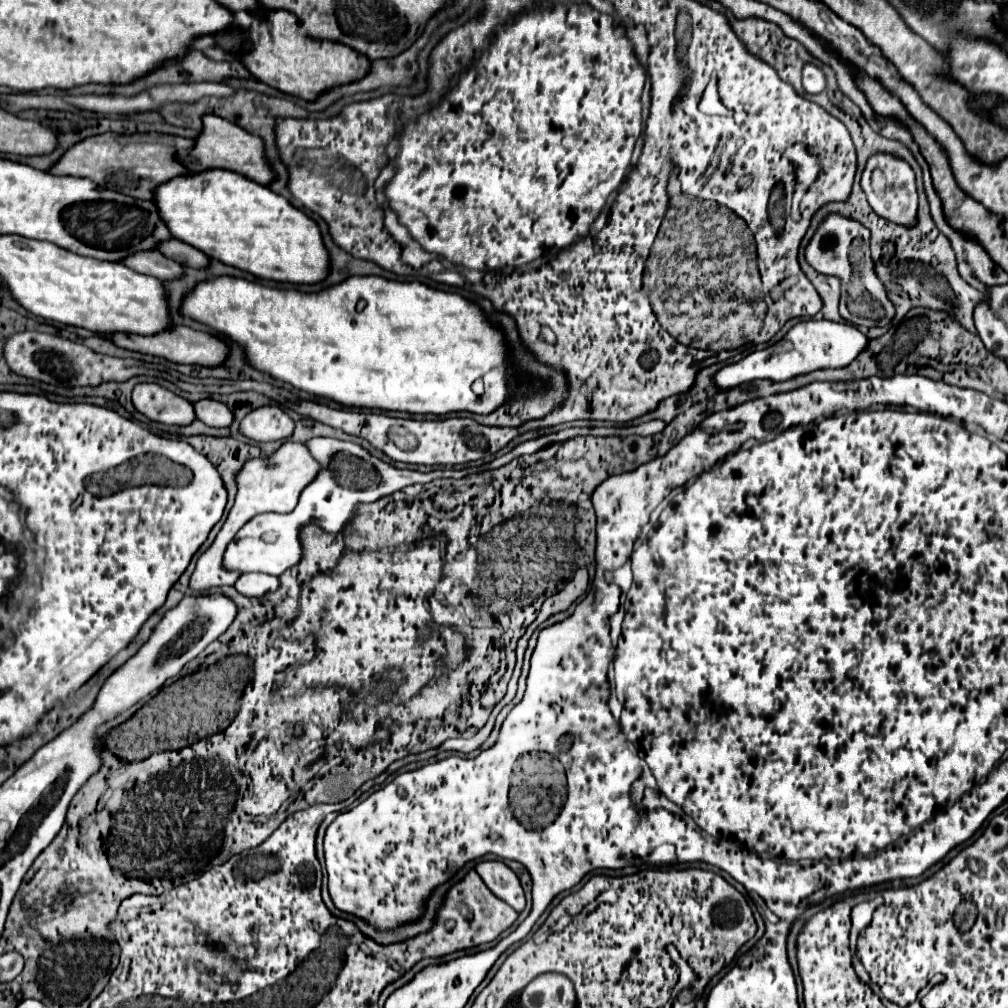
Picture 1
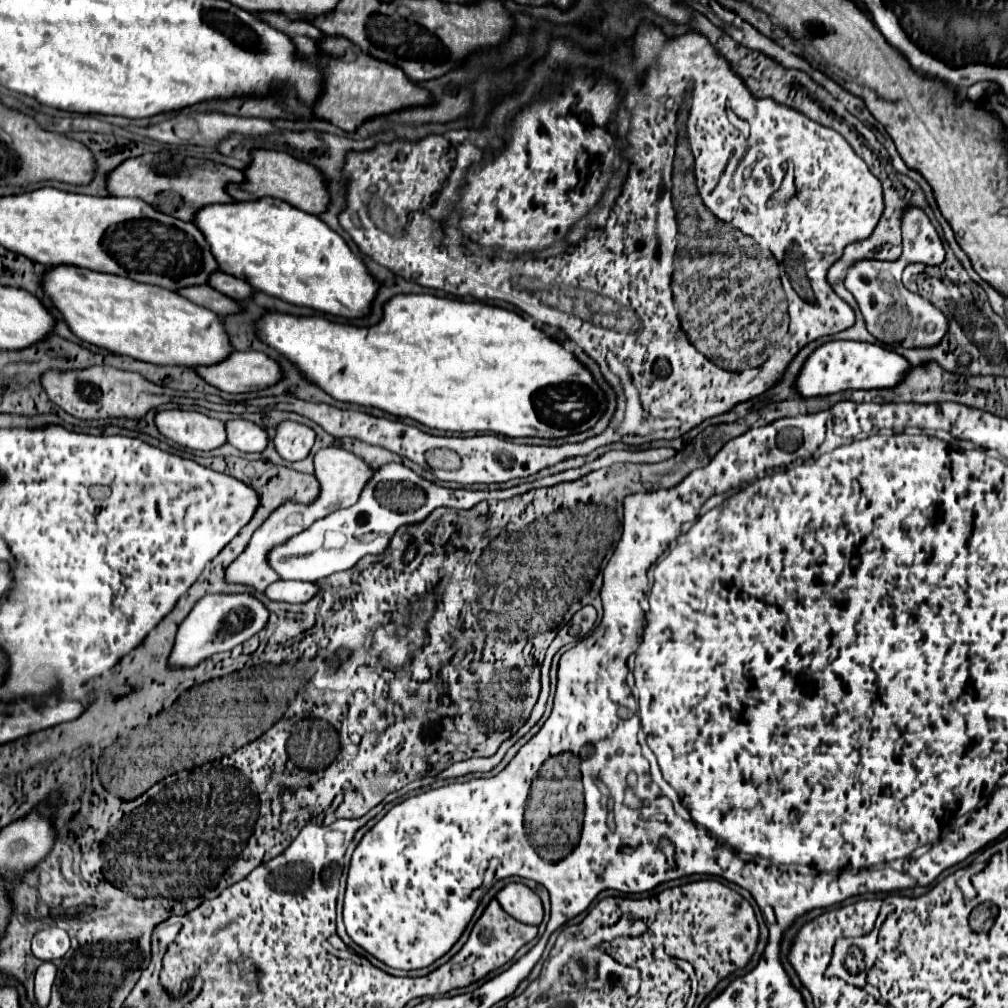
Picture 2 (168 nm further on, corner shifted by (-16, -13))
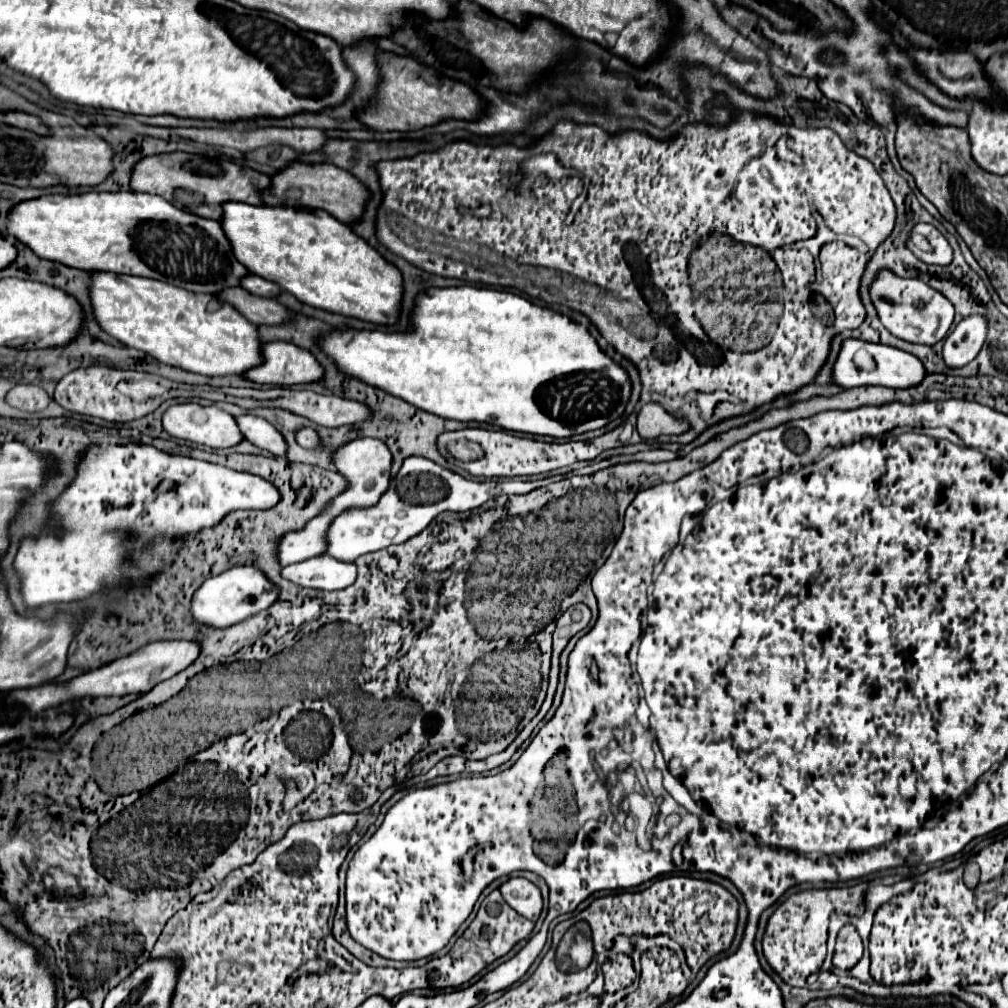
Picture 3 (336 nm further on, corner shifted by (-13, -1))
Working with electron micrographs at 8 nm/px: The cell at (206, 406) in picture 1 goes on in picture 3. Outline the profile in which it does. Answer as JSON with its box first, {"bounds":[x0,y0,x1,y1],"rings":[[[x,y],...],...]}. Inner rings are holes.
{"bounds":[237,415,287,457],"rings":[[[251,415],[237,417],[237,423],[247,441],[251,441],[253,445],[257,445],[277,457],[285,457],[287,441],[271,423],[267,423],[261,417],[251,417]]]}

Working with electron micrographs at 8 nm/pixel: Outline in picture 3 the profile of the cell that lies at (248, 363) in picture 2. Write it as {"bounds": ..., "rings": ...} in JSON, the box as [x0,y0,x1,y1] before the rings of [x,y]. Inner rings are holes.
{"bounds":[243,341,325,387],"rings":[[[285,341],[265,343],[263,357],[265,363],[259,365],[257,369],[251,369],[251,373],[245,373],[243,377],[255,383],[281,385],[281,387],[317,383],[323,381],[325,377],[325,369],[319,365],[313,353],[293,343]]]}

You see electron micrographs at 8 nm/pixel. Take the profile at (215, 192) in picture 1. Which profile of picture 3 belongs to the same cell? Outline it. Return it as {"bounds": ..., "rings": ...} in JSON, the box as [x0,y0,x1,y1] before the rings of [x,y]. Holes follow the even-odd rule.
{"bounds":[221,203,403,325],"rings":[[[241,203],[225,205],[225,221],[221,221],[225,235],[233,241],[233,253],[253,273],[267,281],[281,285],[293,293],[299,301],[325,309],[337,315],[361,319],[373,325],[395,325],[401,313],[403,301],[403,275],[393,263],[383,259],[363,237],[359,237],[349,225],[337,221],[325,211],[301,211],[301,209],[273,209],[253,207]]]}

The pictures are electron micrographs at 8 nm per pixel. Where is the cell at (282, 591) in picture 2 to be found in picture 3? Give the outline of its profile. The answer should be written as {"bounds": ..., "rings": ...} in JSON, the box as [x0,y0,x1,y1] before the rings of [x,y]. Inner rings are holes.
{"bounds":[281,555,357,591],"rings":[[[317,555],[297,565],[287,565],[281,573],[285,579],[297,585],[323,591],[339,591],[355,583],[357,565],[351,561],[339,561],[329,555]]]}

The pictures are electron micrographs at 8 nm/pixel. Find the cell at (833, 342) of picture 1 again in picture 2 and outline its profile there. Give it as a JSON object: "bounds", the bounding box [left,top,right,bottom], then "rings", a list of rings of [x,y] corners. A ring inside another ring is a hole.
{"bounds":[794,341,910,397],"rings":[[[826,341],[808,355],[794,381],[794,389],[800,397],[818,397],[828,393],[838,393],[844,389],[884,389],[898,385],[908,365],[910,363],[902,355],[876,343]]]}

